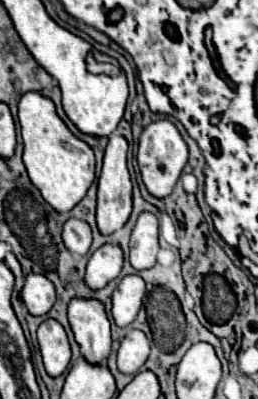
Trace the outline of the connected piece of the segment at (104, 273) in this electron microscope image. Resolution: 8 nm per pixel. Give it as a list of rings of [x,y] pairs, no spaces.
[[[103,244],[99,250],[93,252],[93,256],[87,262],[85,268],[85,286],[91,290],[101,290],[119,276],[123,266],[123,252],[117,244]]]

